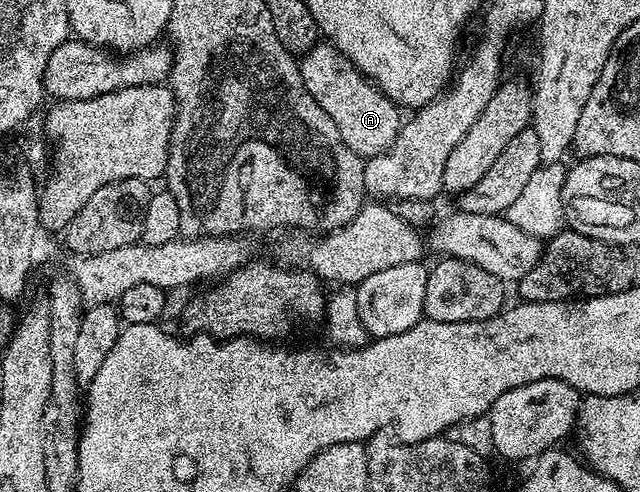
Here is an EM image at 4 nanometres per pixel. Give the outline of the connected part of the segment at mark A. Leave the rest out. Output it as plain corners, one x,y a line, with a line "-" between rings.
318,43
300,58
303,87
331,115
331,123
339,127
339,135
355,155
368,159
386,153
395,143
403,124
402,110
368,77
364,77
334,45

